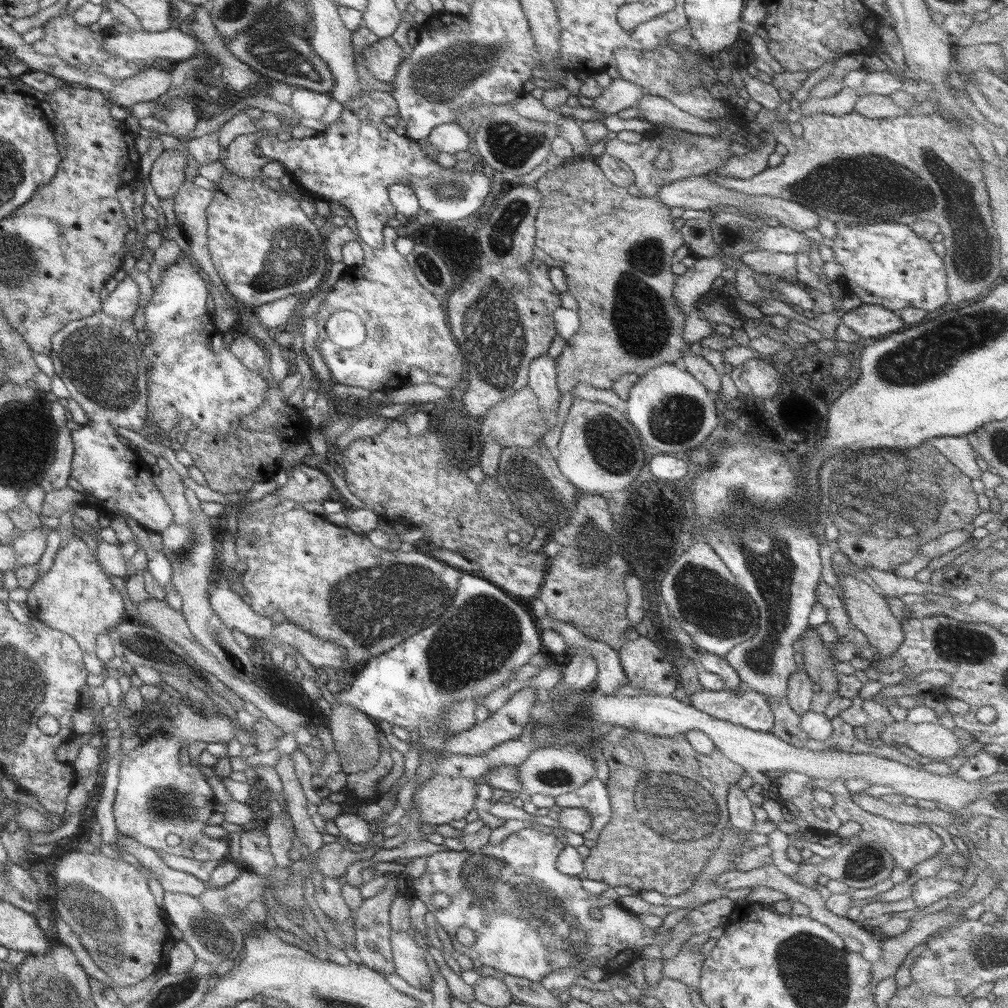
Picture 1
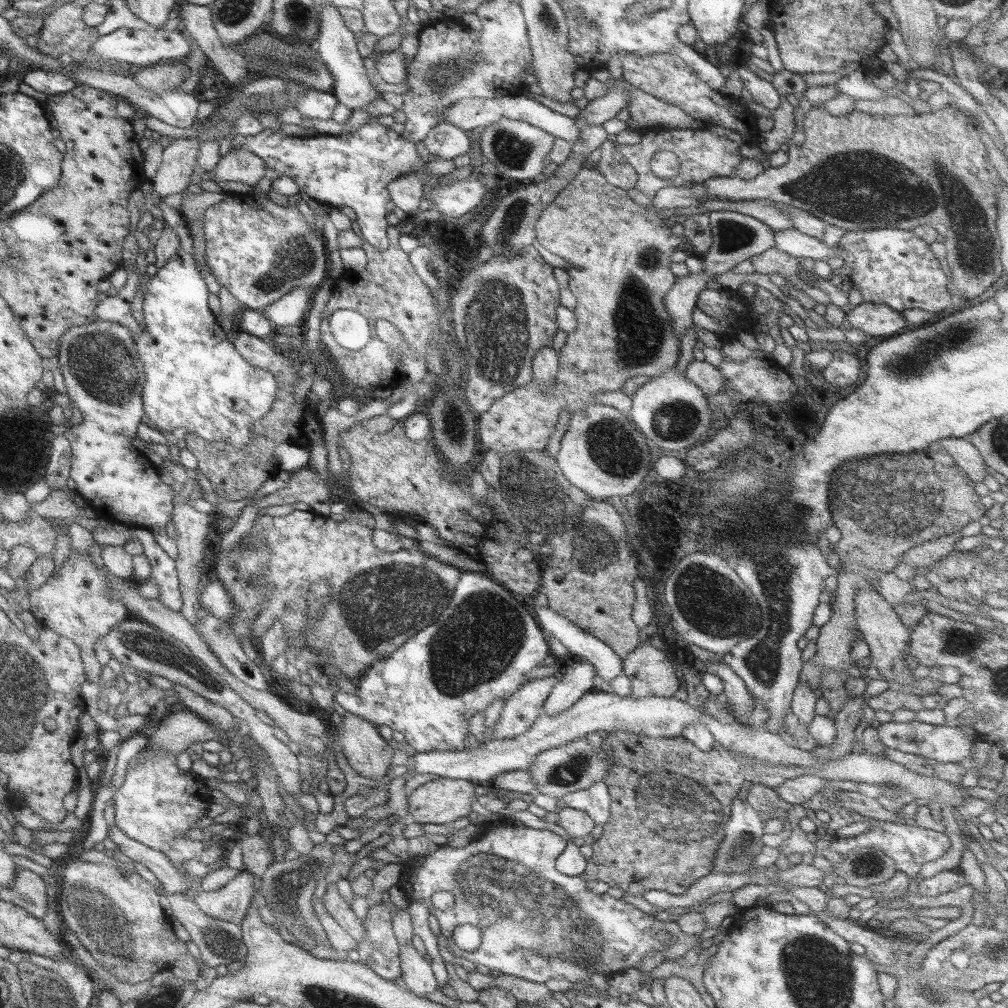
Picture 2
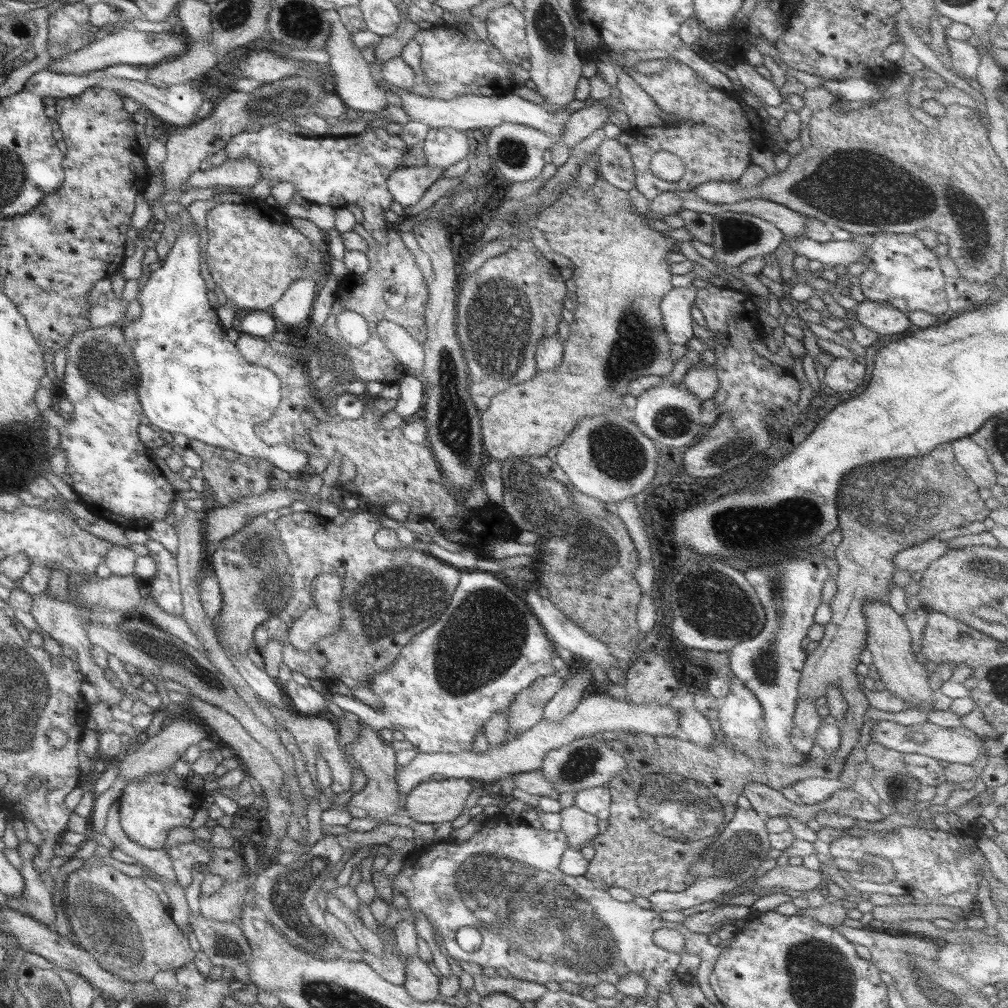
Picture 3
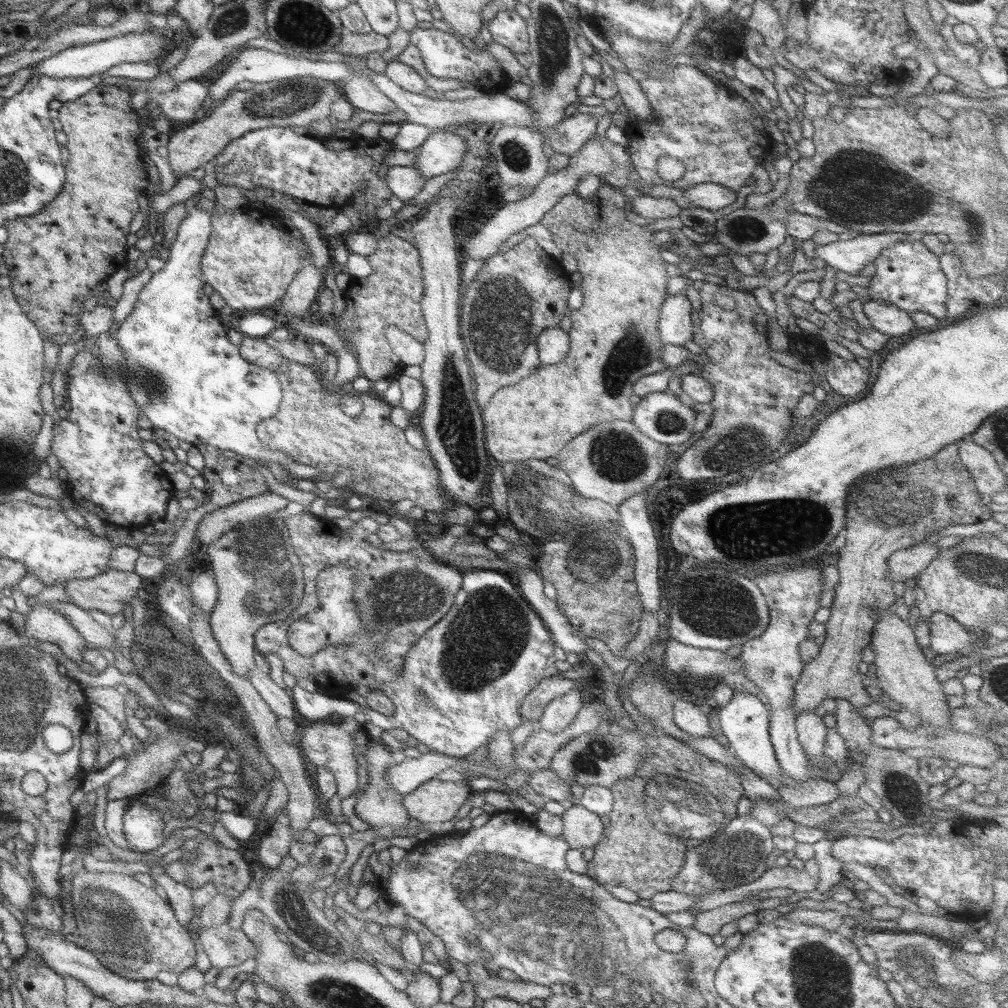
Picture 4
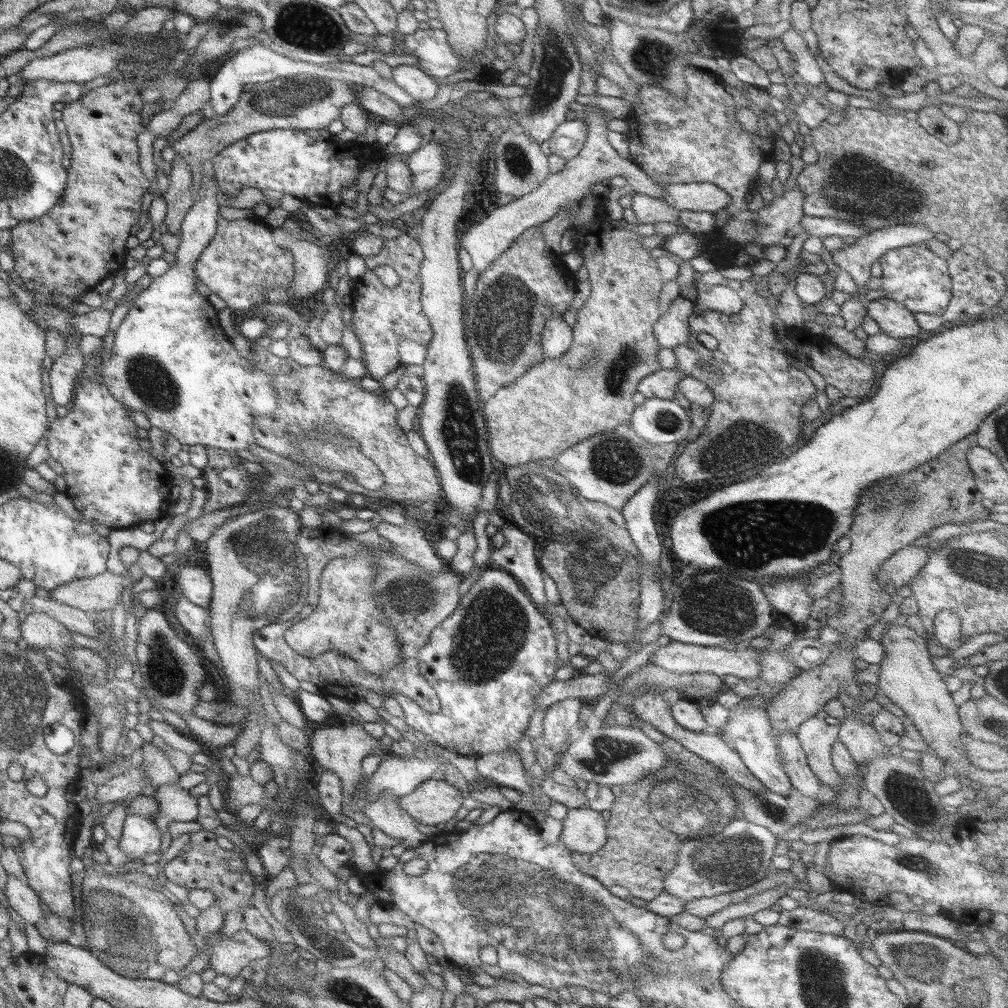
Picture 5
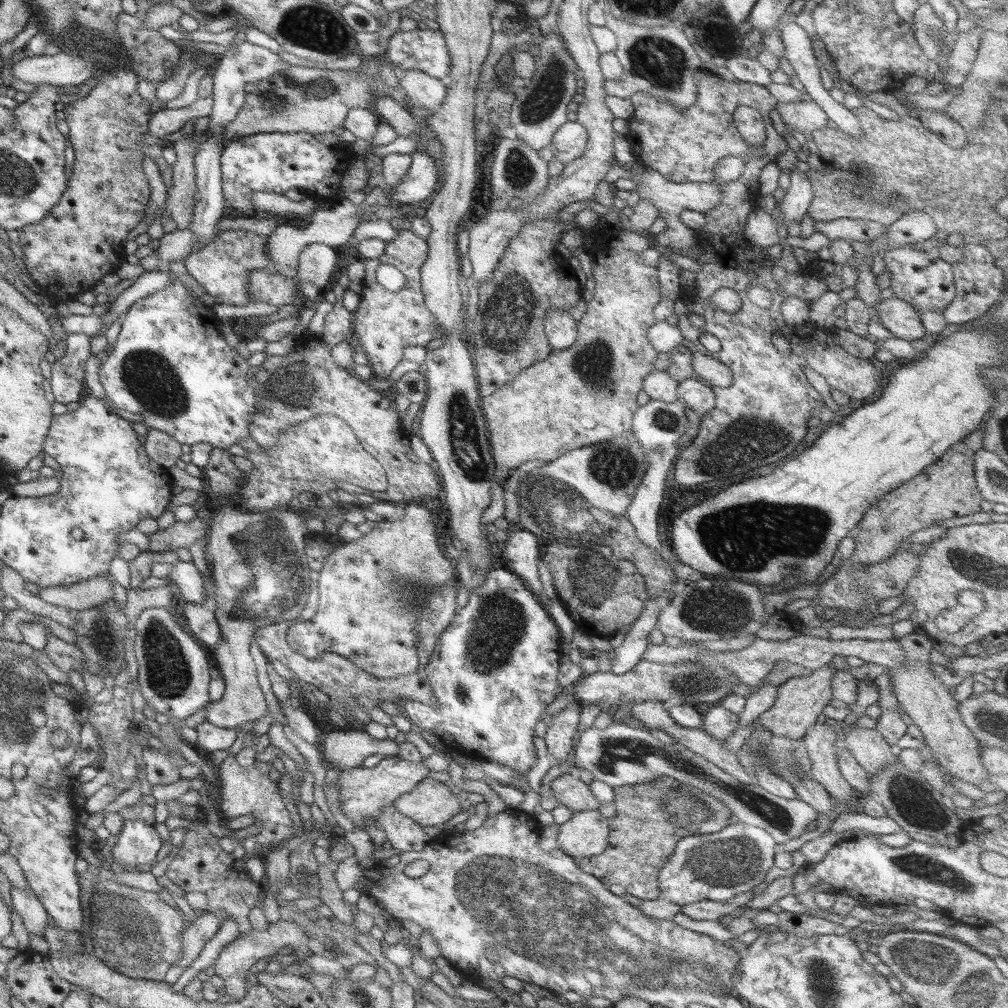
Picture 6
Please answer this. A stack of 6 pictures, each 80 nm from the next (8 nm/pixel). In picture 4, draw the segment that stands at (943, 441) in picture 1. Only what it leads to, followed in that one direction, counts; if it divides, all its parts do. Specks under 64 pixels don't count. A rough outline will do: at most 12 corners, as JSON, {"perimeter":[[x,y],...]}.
{"perimeter":[[959,440],[958,459],[980,495],[1007,488],[993,455]]}

